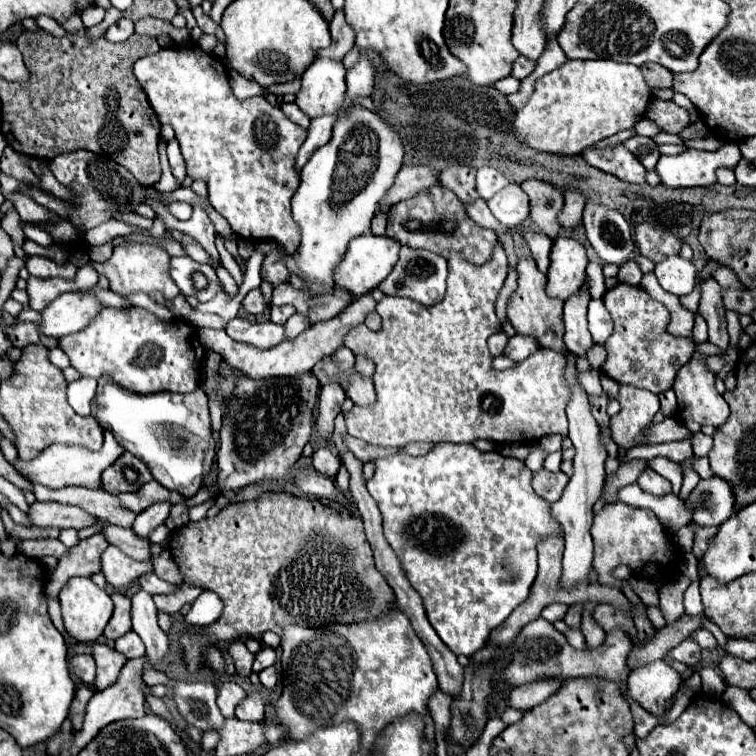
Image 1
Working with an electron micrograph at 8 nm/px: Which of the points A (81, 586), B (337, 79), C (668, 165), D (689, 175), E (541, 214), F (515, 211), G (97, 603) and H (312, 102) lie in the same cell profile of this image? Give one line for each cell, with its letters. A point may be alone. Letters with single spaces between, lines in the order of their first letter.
A G
B H
C D
E
F

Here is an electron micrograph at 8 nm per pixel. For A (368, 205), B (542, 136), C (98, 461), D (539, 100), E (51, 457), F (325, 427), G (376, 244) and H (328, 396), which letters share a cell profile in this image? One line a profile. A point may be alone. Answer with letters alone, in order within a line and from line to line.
A
B D
C E
F H
G

